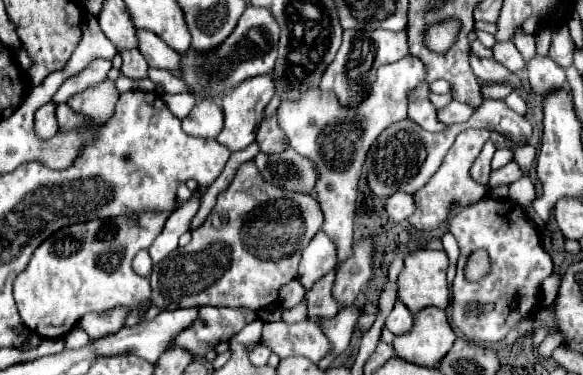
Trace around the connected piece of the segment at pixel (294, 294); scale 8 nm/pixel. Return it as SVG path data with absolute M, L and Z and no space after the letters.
M293 280L287 286L283 286L283 290L279 292L279 296L281 296L283 308L293 308L293 306L297 306L303 300L305 290L303 290L303 286L297 280Z

